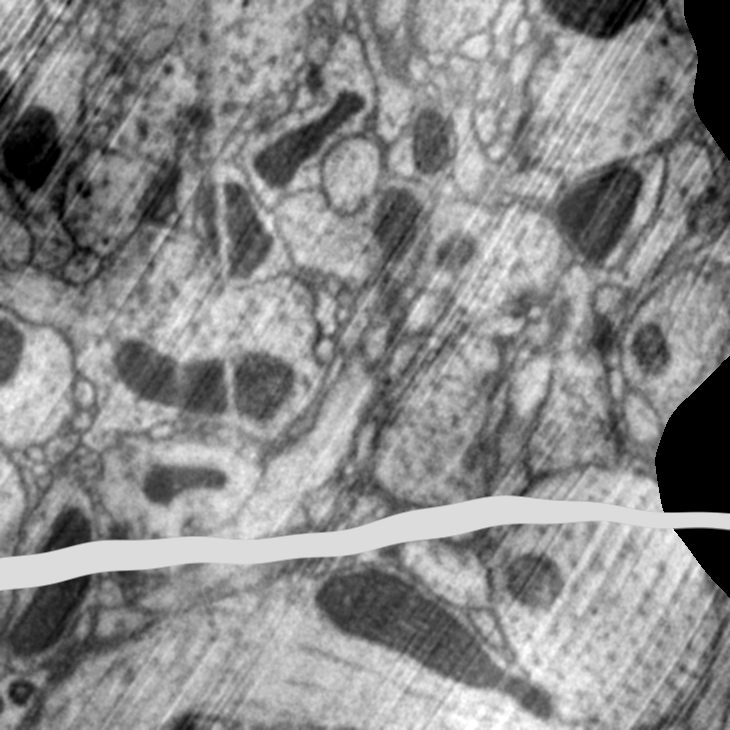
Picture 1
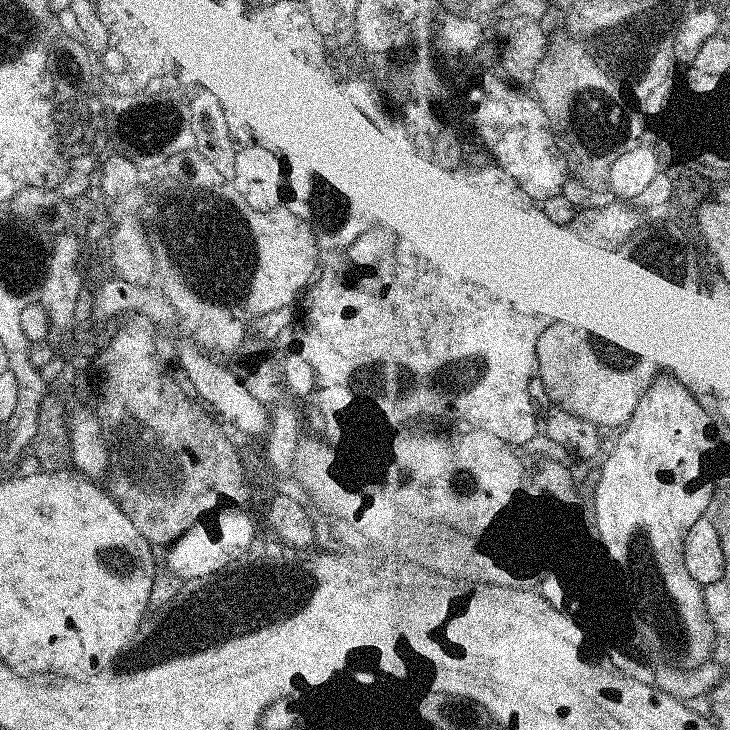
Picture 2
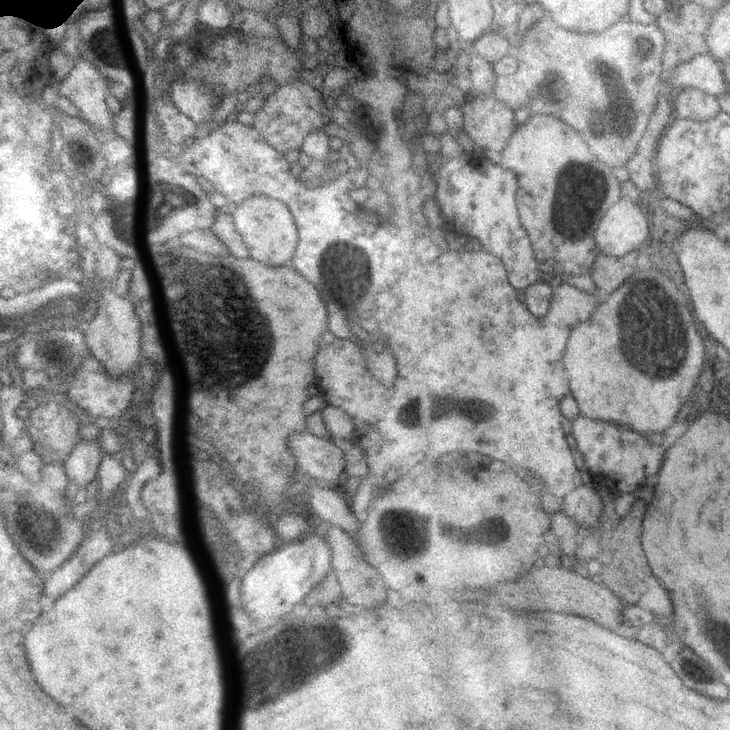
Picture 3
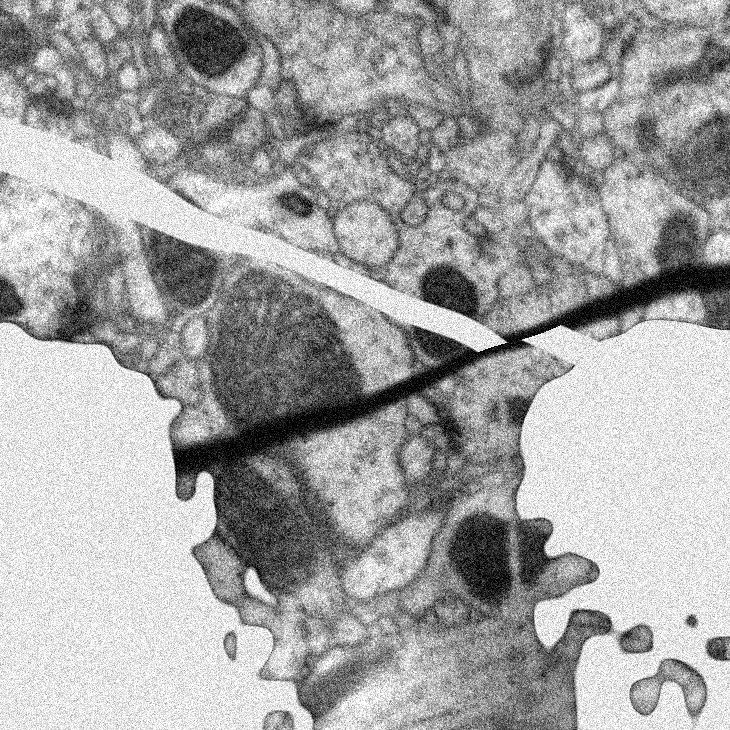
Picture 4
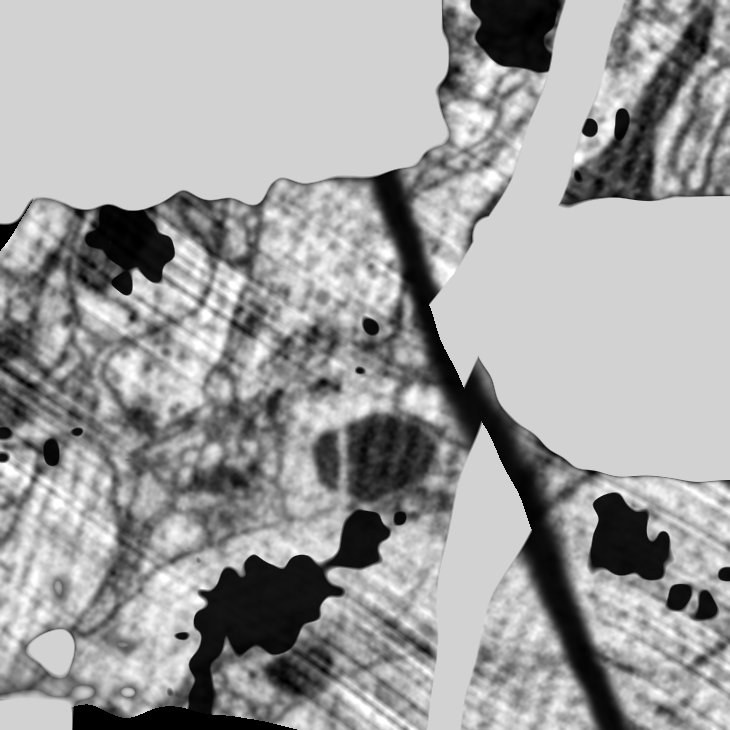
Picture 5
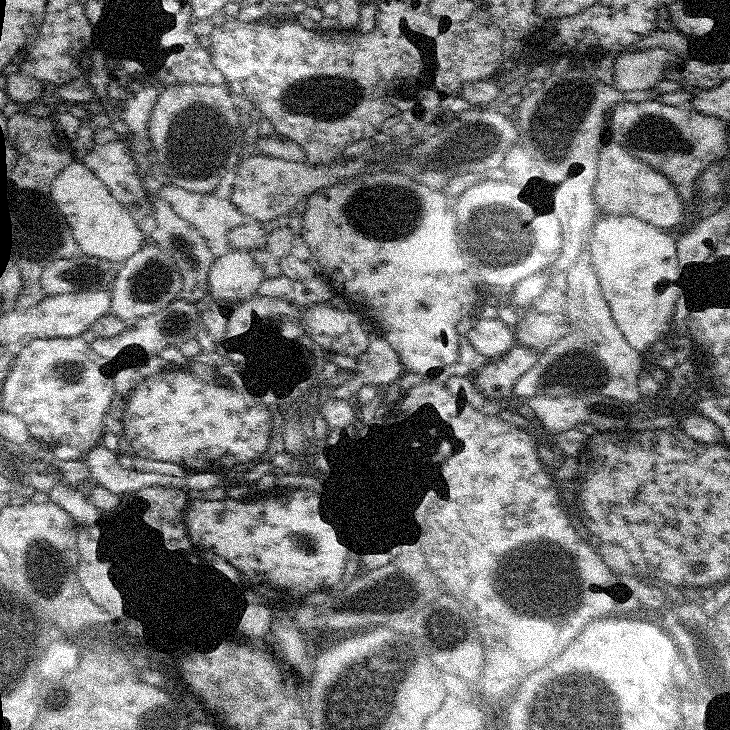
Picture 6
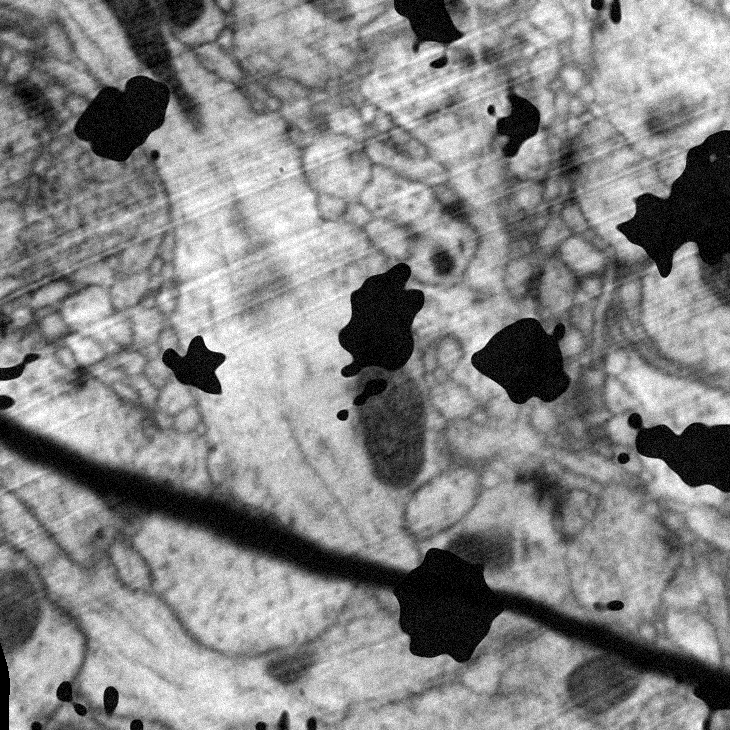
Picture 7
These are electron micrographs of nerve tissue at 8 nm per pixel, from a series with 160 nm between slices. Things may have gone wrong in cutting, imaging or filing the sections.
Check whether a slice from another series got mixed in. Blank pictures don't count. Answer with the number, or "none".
6

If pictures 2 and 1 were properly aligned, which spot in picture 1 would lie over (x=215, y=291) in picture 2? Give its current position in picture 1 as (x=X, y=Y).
(x=407, y=280)

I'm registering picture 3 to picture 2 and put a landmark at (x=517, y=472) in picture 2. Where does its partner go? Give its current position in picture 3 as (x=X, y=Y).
(x=563, y=507)

